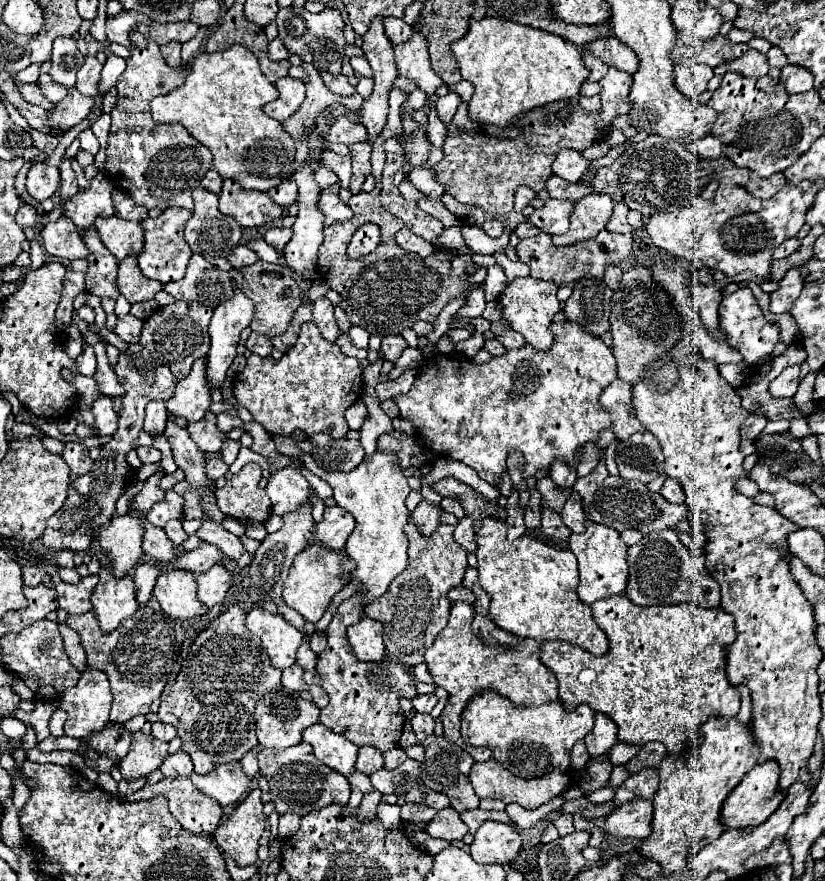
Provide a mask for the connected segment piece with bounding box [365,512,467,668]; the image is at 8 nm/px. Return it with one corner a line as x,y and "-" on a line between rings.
443,512
439,526
429,536
423,536
413,520
409,520
405,526
409,538
409,566
391,582
391,588
375,600
375,604
367,604
365,608
365,616
379,620
385,626
383,640
387,652
409,668
423,662
425,650
447,626
451,608
447,592
461,584
467,568
467,552
463,552
453,538
457,522
459,520
453,514

